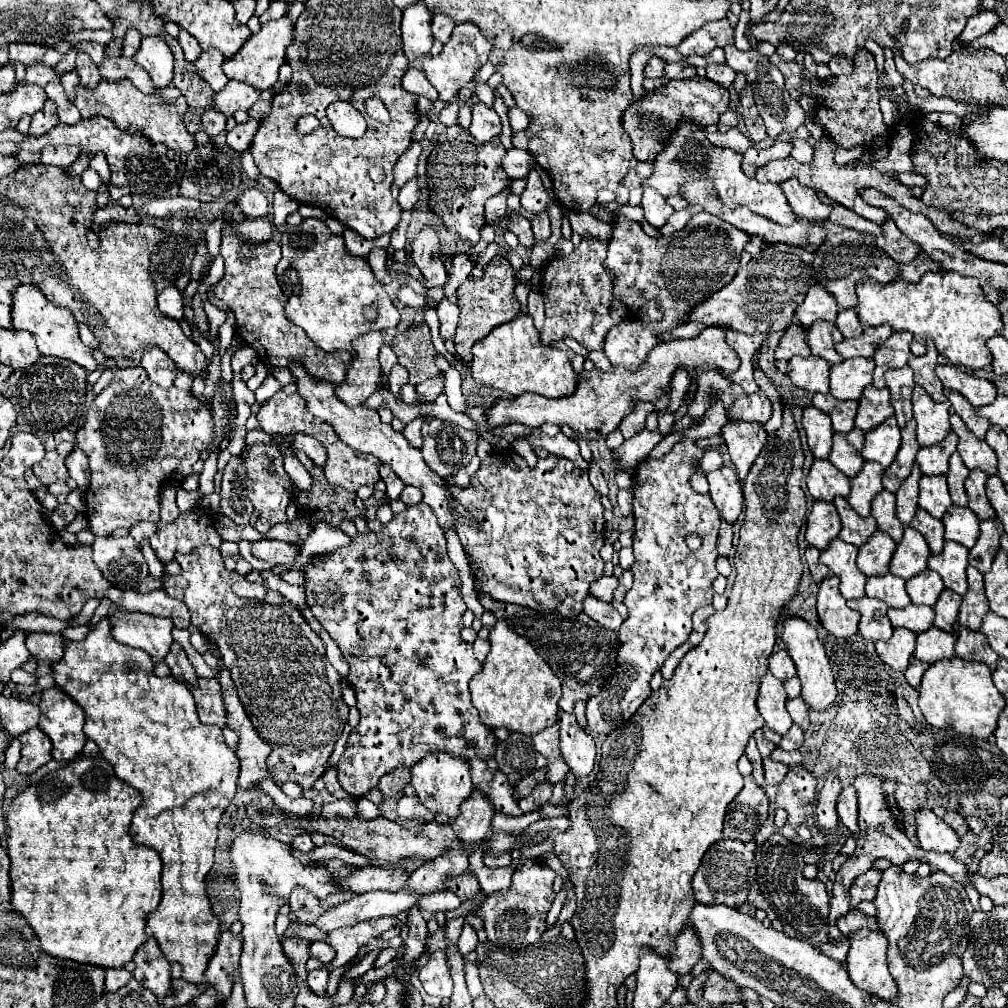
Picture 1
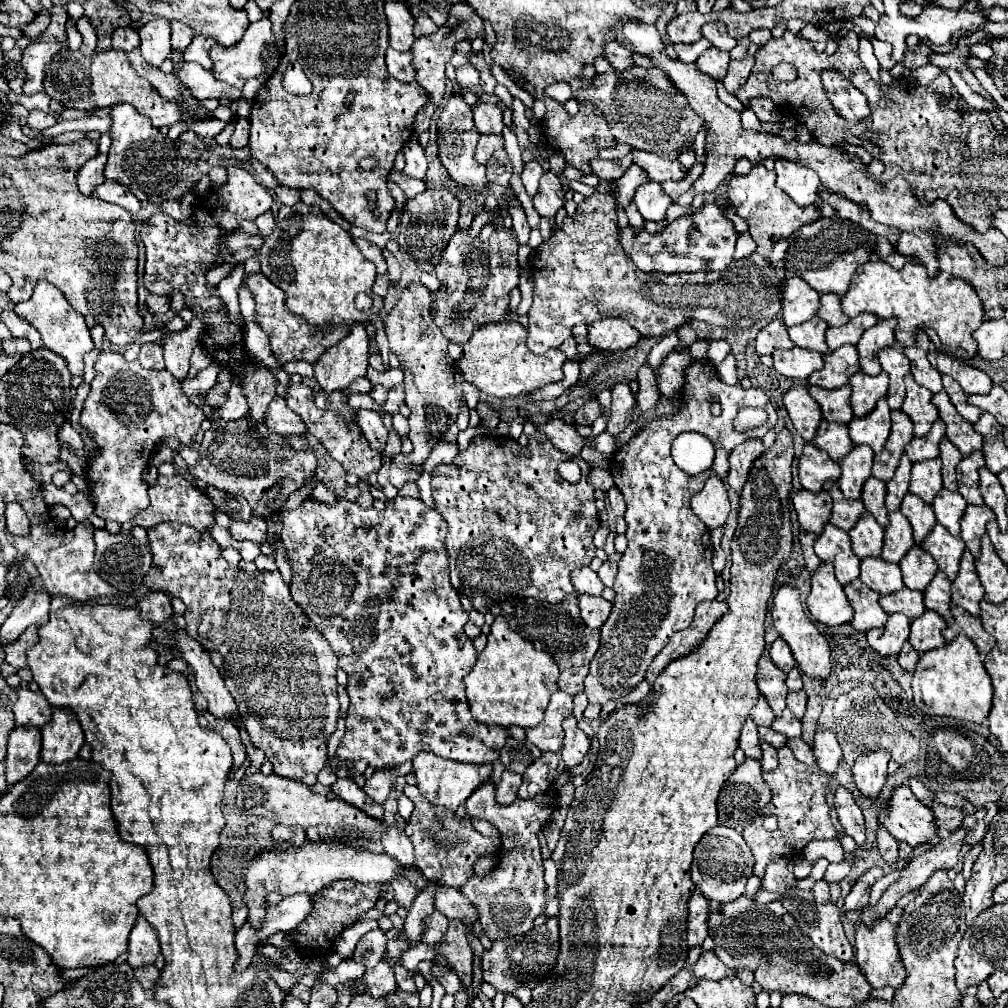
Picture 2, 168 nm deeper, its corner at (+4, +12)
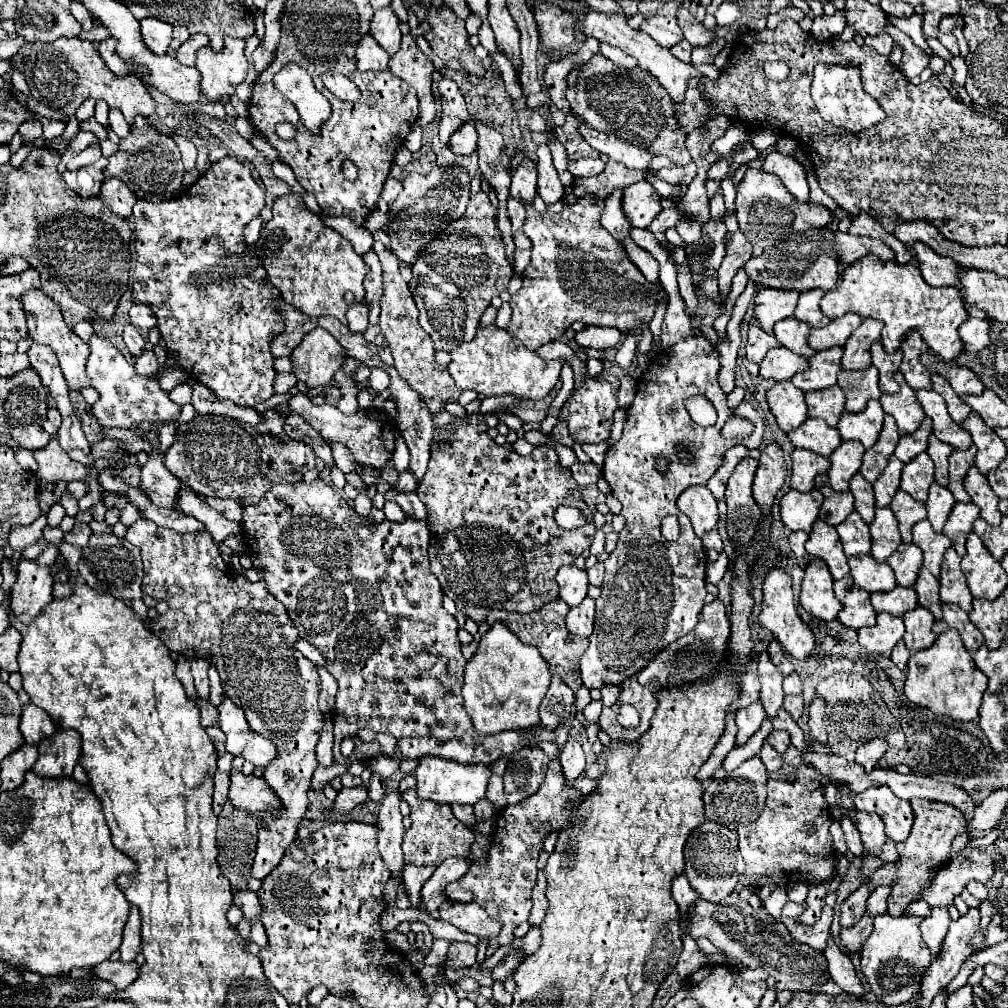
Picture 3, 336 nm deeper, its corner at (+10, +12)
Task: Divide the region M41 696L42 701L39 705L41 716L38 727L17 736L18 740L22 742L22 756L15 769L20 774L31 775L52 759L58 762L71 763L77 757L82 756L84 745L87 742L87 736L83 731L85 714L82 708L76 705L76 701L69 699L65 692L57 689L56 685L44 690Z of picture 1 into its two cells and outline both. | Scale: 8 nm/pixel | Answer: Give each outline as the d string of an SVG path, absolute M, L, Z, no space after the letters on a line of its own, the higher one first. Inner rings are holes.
M50 687L41 693L41 713L37 728L48 736L52 744L52 758L58 762L71 763L82 756L87 736L84 734L85 714L76 701L65 692Z
M32 728L32 731L23 732L17 736L18 740L22 742L22 756L20 762L16 764L15 769L20 774L32 774L38 768L44 766L52 760L52 744L48 736L40 731L40 728Z

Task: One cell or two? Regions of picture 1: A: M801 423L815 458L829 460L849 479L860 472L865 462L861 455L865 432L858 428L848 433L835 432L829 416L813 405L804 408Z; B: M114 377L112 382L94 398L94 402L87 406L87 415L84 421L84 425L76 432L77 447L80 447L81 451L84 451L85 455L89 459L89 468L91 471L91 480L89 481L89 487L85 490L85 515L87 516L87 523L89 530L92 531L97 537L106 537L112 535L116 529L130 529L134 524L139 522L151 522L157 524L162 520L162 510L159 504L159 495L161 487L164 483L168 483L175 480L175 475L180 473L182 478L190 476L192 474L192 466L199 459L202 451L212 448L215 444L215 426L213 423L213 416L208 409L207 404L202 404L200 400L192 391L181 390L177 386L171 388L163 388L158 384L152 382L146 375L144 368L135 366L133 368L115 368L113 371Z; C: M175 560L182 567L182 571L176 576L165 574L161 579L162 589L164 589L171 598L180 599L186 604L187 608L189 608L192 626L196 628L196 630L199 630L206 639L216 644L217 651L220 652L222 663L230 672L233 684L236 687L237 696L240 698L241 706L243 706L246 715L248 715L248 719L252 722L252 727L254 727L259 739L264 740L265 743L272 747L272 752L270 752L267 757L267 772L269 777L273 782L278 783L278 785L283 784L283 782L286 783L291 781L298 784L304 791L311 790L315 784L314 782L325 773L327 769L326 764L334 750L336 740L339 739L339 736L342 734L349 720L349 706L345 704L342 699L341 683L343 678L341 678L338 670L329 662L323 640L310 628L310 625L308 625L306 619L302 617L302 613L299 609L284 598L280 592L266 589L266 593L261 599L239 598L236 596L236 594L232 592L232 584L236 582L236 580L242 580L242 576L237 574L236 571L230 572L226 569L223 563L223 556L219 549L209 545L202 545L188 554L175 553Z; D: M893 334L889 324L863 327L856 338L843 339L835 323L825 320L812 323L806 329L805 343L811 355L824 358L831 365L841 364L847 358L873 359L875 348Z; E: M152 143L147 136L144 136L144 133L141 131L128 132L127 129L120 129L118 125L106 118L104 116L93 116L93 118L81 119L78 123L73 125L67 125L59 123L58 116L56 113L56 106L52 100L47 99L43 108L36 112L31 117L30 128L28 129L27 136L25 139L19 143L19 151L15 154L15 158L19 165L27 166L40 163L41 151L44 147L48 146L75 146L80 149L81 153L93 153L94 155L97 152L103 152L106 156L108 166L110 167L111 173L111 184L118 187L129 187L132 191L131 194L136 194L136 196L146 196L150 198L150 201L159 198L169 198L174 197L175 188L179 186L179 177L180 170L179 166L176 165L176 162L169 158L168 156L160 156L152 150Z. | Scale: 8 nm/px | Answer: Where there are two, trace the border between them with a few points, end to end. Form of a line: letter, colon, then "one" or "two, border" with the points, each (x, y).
A: two, border (835, 432), (832, 435), (832, 445), (827, 458)
B: one
C: one
D: two, border (843, 339), (834, 348), (844, 359)
E: two, border (58, 123), (43, 135), (27, 135)

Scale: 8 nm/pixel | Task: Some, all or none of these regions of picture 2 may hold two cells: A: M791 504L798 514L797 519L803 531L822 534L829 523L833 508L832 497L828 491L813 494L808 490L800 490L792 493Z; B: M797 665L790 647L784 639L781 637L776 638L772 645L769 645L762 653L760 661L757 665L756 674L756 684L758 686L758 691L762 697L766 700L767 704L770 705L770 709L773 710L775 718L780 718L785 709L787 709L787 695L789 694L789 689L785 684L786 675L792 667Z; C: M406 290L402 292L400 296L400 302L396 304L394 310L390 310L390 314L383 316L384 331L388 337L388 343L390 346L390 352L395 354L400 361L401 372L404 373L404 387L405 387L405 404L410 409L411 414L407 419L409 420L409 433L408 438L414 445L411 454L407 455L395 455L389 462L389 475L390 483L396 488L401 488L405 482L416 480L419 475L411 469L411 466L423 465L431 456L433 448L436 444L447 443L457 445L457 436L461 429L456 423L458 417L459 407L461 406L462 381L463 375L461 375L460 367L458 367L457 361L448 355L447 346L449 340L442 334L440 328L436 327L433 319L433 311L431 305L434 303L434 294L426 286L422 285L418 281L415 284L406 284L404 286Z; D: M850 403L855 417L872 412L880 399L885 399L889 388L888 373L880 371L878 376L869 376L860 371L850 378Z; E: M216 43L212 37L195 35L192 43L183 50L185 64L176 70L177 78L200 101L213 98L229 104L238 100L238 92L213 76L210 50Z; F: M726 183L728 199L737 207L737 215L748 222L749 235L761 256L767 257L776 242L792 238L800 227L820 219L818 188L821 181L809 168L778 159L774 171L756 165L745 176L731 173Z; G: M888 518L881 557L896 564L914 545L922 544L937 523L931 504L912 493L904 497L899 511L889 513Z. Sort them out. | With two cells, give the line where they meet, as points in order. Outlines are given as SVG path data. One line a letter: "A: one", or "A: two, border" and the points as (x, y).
A: one
B: two, border (767, 649), (771, 661), (787, 672)
C: one
D: one
E: two, border (185, 62), (199, 63), (212, 70)
F: two, border (774, 170), (776, 176), (775, 183), (796, 203), (800, 205), (819, 205)
G: two, border (898, 511), (907, 519), (916, 544)

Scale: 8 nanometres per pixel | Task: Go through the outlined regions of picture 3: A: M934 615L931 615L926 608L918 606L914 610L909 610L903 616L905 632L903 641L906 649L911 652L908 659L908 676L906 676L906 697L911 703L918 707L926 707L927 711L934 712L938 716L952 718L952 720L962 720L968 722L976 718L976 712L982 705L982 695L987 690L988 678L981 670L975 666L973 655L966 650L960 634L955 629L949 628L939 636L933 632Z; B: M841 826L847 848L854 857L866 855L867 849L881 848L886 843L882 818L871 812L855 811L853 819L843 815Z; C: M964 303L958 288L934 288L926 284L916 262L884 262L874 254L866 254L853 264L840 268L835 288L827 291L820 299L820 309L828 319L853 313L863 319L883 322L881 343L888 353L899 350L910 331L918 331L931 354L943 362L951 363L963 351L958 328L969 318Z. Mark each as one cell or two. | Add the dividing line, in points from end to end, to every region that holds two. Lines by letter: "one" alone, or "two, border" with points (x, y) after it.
A: two, border (937, 636), (928, 647), (911, 653)
B: two, border (853, 819), (854, 826), (866, 849)
C: one

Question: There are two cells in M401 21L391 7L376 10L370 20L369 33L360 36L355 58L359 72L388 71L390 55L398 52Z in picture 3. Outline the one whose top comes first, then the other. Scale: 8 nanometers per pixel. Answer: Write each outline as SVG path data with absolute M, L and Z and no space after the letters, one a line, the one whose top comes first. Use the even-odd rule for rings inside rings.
M391 7L376 10L370 20L369 34L378 42L388 55L395 54L400 48L402 33L401 21Z
M372 34L360 36L356 51L356 68L359 72L388 71L388 55L383 48L379 47Z

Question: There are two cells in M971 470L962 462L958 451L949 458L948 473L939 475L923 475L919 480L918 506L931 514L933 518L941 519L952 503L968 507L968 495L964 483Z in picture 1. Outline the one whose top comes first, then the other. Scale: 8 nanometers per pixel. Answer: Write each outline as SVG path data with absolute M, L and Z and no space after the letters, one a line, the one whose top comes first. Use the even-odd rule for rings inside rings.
M954 451L949 458L949 470L947 476L948 491L952 502L957 506L968 507L968 495L965 492L964 483L971 470L968 470L962 462L958 451Z
M945 474L921 476L919 480L919 508L926 510L933 518L941 519L952 503Z

